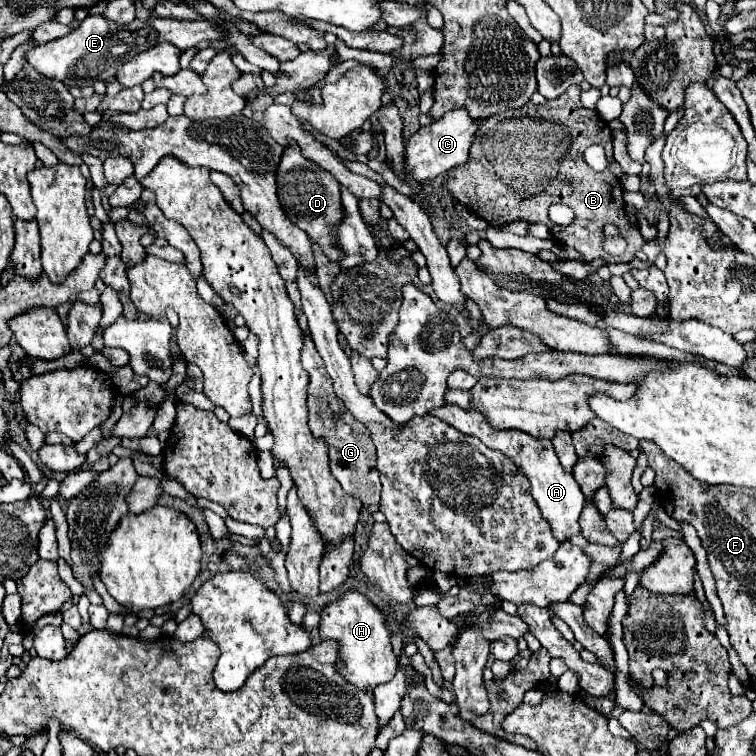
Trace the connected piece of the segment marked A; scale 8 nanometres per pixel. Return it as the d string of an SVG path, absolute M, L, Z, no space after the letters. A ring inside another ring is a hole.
M445 403L443 407L433 409L433 415L439 417L441 421L445 421L447 425L455 427L457 431L481 439L487 447L503 451L517 465L517 469L529 479L531 495L533 495L537 507L541 509L543 519L549 521L553 535L561 543L569 541L573 535L581 533L579 515L581 515L583 505L585 505L585 495L581 493L581 489L579 489L577 481L573 479L573 475L563 471L563 467L561 467L561 463L559 463L559 459L557 459L557 455L553 451L551 441L537 439L533 435L525 435L525 431L507 431L507 429L505 431L497 431L497 429L489 427L489 421L485 419L485 415L481 415L477 411L461 409L461 407L451 405L451 403Z

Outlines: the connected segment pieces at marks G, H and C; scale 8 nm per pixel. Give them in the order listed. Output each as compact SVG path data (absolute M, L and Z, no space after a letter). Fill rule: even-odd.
M303 333L303 351L301 351L301 365L309 373L309 395L307 395L307 409L309 409L309 429L315 439L325 441L329 447L329 465L333 477L341 483L343 491L363 505L375 505L381 499L381 479L377 471L377 455L375 445L371 443L369 431L353 419L351 411L345 409L345 403L337 399L333 391L333 383L325 371L325 363L309 335Z
M357 589L343 591L337 601L325 605L325 609L321 611L319 637L335 639L341 645L337 669L349 683L363 689L377 687L379 683L393 679L397 671L397 655L391 645L391 627L387 623L387 615Z
M455 109L445 113L441 119L433 121L427 127L421 127L415 135L411 135L409 143L405 145L405 159L407 167L419 183L437 177L439 173L445 173L453 169L455 165L469 161L469 149L475 141L475 135L479 131L479 123L475 119L469 119L469 113L465 109Z

